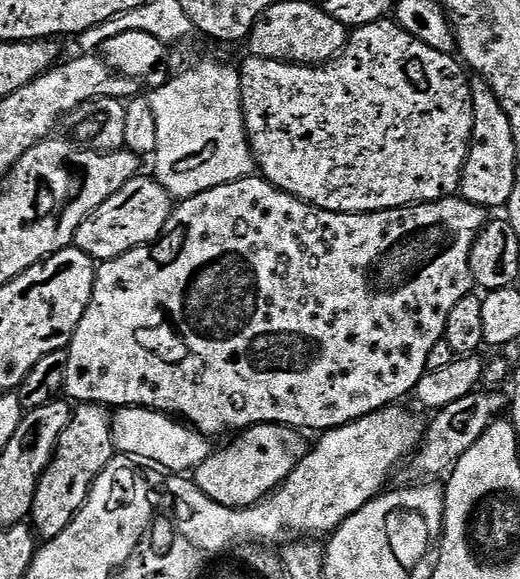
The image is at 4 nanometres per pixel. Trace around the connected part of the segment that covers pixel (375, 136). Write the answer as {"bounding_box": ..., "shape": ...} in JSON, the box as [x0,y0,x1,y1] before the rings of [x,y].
{"bounding_box":[240,19,472,213],"shape":[[[390,19],[353,30],[347,36],[343,49],[325,65],[292,65],[289,61],[269,61],[253,55],[247,58],[240,65],[246,136],[250,138],[250,150],[254,152],[257,172],[278,189],[299,197],[310,205],[337,213],[378,213],[382,209],[405,209],[407,205],[443,201],[445,197],[453,197],[459,192],[462,168],[466,162],[466,152],[470,150],[472,135],[471,78],[461,60],[448,53],[432,51],[428,43],[420,43],[420,39],[408,35],[408,31],[404,31]]]}

